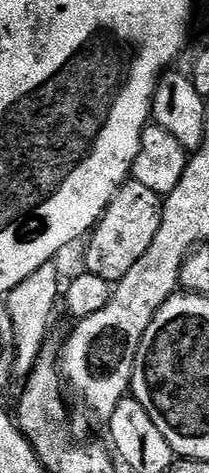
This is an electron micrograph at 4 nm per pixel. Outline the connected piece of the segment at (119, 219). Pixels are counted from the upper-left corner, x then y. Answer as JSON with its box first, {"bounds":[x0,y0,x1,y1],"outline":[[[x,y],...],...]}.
{"bounds":[82,178,164,282],"outline":[[[128,178],[125,183],[113,194],[109,206],[103,212],[103,217],[95,223],[86,237],[87,253],[83,256],[82,266],[89,275],[96,275],[108,282],[118,282],[133,270],[133,265],[145,255],[145,250],[157,235],[161,227],[164,197],[153,194],[153,190]]]}

